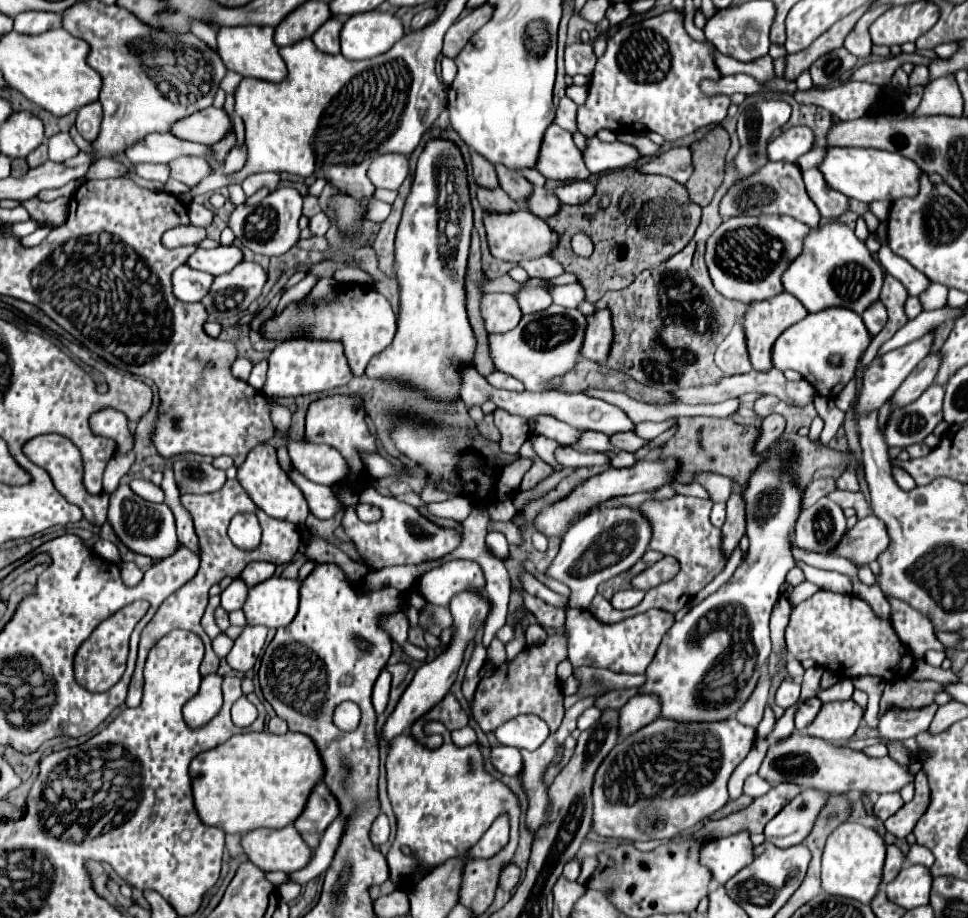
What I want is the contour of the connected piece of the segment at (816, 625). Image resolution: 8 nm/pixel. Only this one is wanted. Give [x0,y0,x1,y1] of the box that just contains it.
[786,589,912,681]

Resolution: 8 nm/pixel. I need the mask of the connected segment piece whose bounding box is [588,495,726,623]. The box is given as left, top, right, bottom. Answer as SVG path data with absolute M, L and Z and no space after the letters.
M686 495L644 501L638 507L638 511L650 523L650 529L652 529L652 539L650 539L648 547L654 551L662 551L664 555L676 557L680 561L680 573L677 574L674 581L650 589L642 599L642 603L632 609L618 611L610 605L608 599L604 599L602 595L596 595L594 601L590 603L588 611L592 611L592 615L604 623L616 623L616 621L622 621L636 613L644 613L652 607L676 613L688 601L692 601L694 595L698 591L702 591L712 581L712 577L722 573L726 567L726 557L724 557L722 545L720 545L720 529L716 529L710 523L710 509L712 509L710 499L698 499L698 497L686 497Z

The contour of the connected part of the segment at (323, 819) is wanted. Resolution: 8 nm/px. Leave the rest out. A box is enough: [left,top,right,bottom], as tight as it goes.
[294,781,340,849]

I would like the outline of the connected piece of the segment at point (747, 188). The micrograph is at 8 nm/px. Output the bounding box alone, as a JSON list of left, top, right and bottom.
[720,163,820,229]

